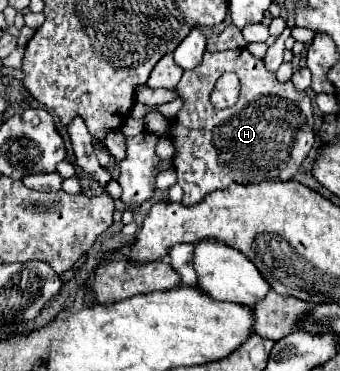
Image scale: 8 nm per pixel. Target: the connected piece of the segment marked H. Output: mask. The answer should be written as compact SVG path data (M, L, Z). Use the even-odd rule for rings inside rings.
M246 49L242 51L218 51L204 53L202 63L196 69L184 71L182 79L174 87L178 97L182 99L182 109L176 113L174 123L170 127L174 153L174 169L178 177L178 185L184 191L182 205L194 205L204 199L204 195L226 189L232 183L262 183L262 181L290 181L294 173L300 169L300 163L306 159L310 149L316 143L314 127L312 127L312 103L304 91L296 91L294 85L278 83L276 75L266 71L264 63L252 57ZM232 71L240 79L240 97L238 103L230 109L216 109L210 103L210 91L214 89L216 79L224 73Z

